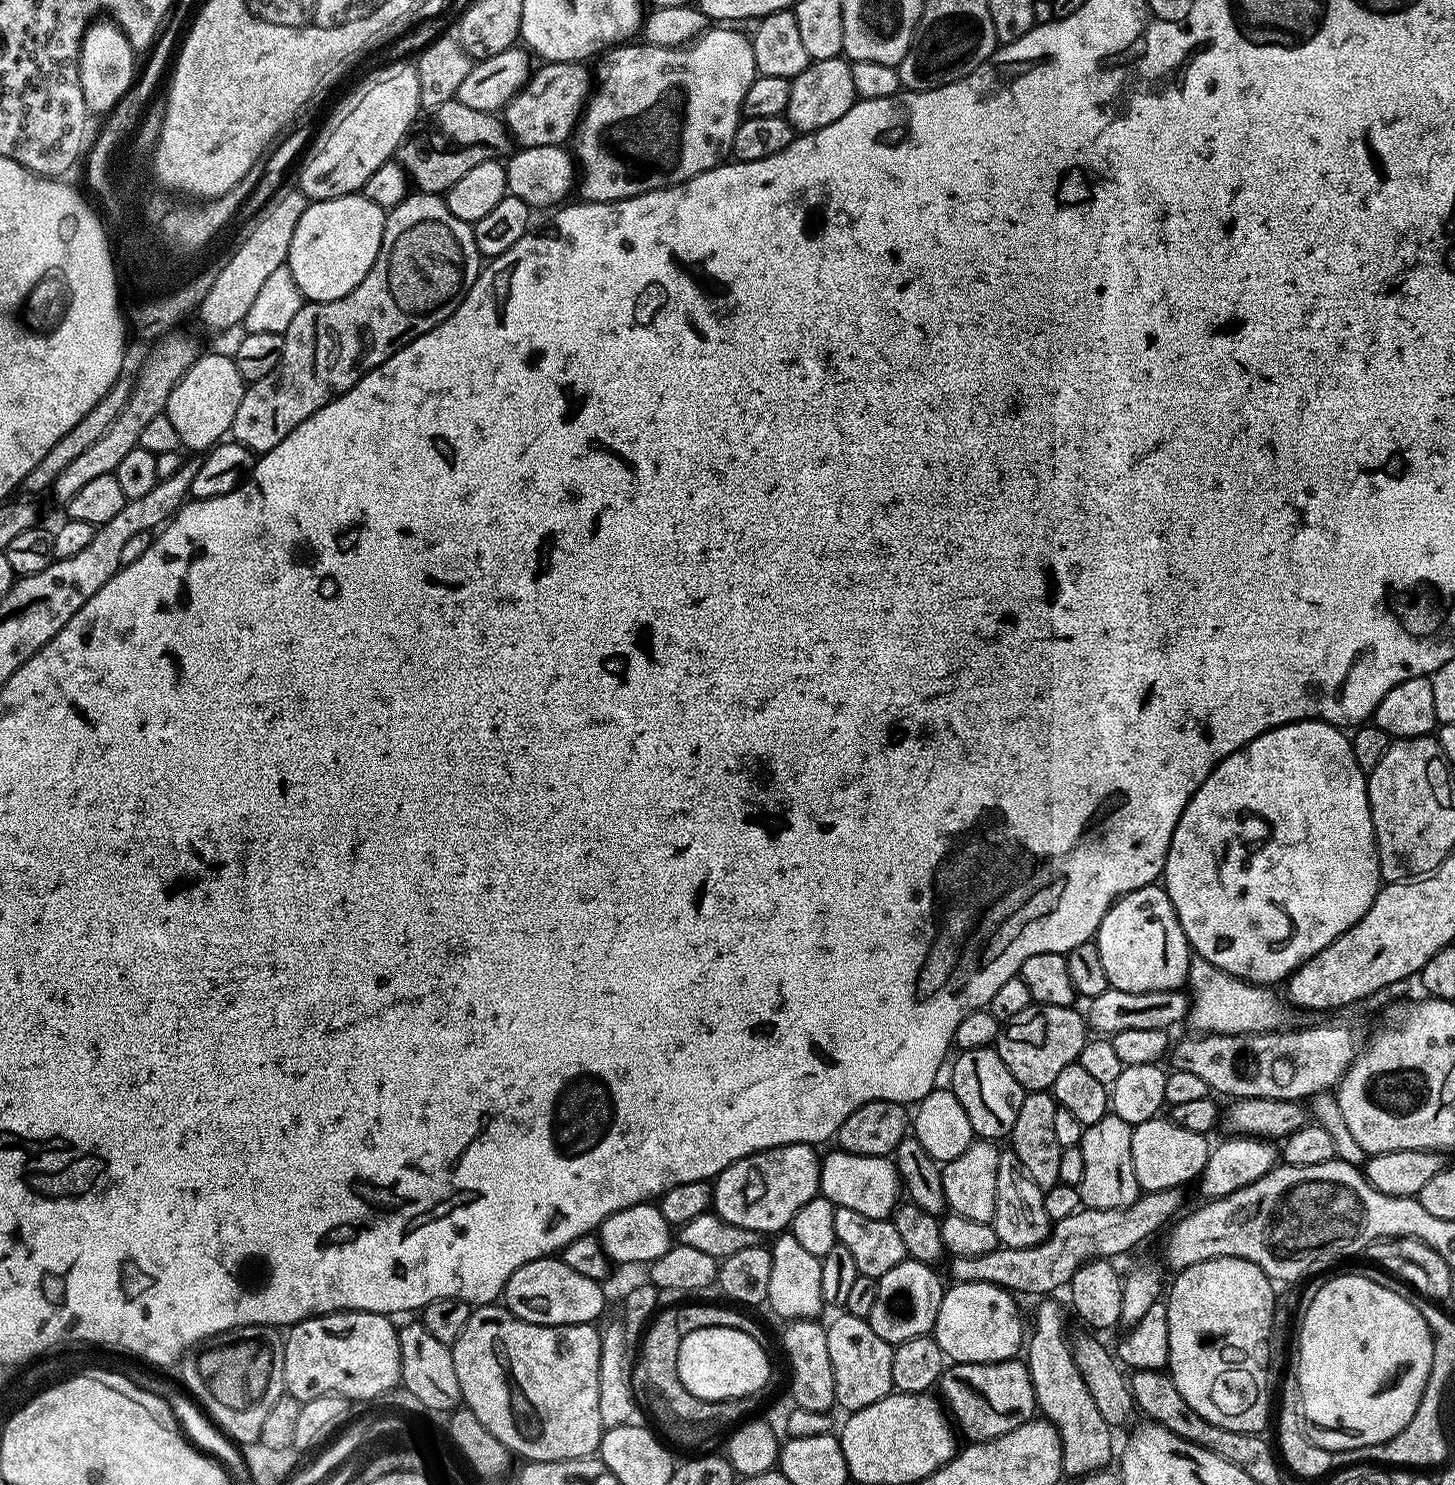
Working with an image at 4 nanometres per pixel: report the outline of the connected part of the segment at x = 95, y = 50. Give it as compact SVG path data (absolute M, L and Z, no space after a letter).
M97 18L88 25L80 47L78 74L82 82L84 106L89 113L107 114L130 90L138 76L137 53L130 46L126 34L111 18Z

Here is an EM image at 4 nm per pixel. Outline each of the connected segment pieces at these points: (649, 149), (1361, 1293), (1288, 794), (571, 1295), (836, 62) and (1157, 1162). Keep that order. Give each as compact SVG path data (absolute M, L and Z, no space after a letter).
M732 26L709 27L701 32L692 43L682 44L678 48L663 48L647 42L636 43L625 42L615 48L609 48L599 57L598 63L600 65L594 68L594 87L588 97L587 104L584 106L584 111L574 131L574 139L570 144L575 163L578 165L578 192L580 188L581 194L584 195L581 197L588 202L594 200L610 202L612 200L634 198L659 188L669 188L675 184L681 184L706 170L715 168L731 153L734 134L738 130L742 119L740 111L742 98L746 98L746 90L750 90L750 86L756 81L758 75L751 39Z
M1336 1280L1335 1286L1330 1286L1318 1297L1318 1303L1312 1304L1310 1319L1298 1320L1300 1353L1296 1356L1294 1379L1298 1382L1298 1390L1304 1393L1303 1411L1307 1420L1306 1431L1313 1444L1316 1446L1324 1444L1324 1448L1329 1454L1354 1450L1370 1444L1384 1444L1390 1438L1398 1435L1410 1422L1410 1418L1414 1418L1414 1414L1418 1410L1418 1402L1422 1402L1422 1394L1426 1390L1426 1382L1430 1378L1434 1358L1434 1346L1431 1345L1431 1334L1426 1326L1426 1318L1422 1318L1420 1311L1410 1303L1407 1296L1385 1294L1384 1289L1385 1287L1369 1286L1368 1280Z
M1296 720L1263 732L1244 748L1230 754L1202 782L1200 789L1190 798L1178 826L1170 838L1170 850L1162 873L1162 887L1168 893L1176 911L1178 922L1188 939L1188 947L1206 962L1218 966L1218 970L1229 972L1239 980L1257 986L1276 986L1301 968L1314 954L1326 950L1350 926L1354 926L1370 910L1374 898L1380 893L1380 855L1376 849L1376 831L1368 805L1368 781L1366 774L1354 762L1352 741L1334 724L1321 720Z
M545 1258L526 1262L506 1282L503 1303L509 1312L531 1324L590 1324L604 1312L604 1292L599 1283L578 1270L570 1270L563 1259Z
M835 56L825 60L814 60L809 63L802 74L792 77L790 81L790 98L786 102L783 115L797 133L817 132L830 122L838 122L846 110L850 110L858 97L854 90L852 65L847 59Z
M1157 1118L1135 1125L1130 1138L1130 1158L1134 1158L1134 1178L1144 1192L1184 1188L1204 1171L1210 1151L1209 1137L1202 1132L1185 1130L1171 1118Z

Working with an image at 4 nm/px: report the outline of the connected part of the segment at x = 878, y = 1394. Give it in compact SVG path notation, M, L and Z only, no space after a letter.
M841 1314L827 1329L826 1347L830 1350L830 1366L834 1370L836 1404L851 1414L890 1395L894 1390L890 1378L893 1345L878 1338L863 1316Z

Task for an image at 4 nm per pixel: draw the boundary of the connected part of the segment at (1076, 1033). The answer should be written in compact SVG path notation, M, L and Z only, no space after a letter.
M1033 1004L1022 1014L1014 1014L1014 1018L1003 1021L999 1036L994 1045L996 1052L1006 1062L1006 1070L1018 1078L1018 1082L1028 1092L1043 1092L1051 1089L1054 1078L1058 1078L1061 1070L1066 1066L1077 1063L1082 1054L1082 1046L1090 1039L1090 1029L1085 1013L1079 1012L1076 1006L1050 1006L1049 1004Z

